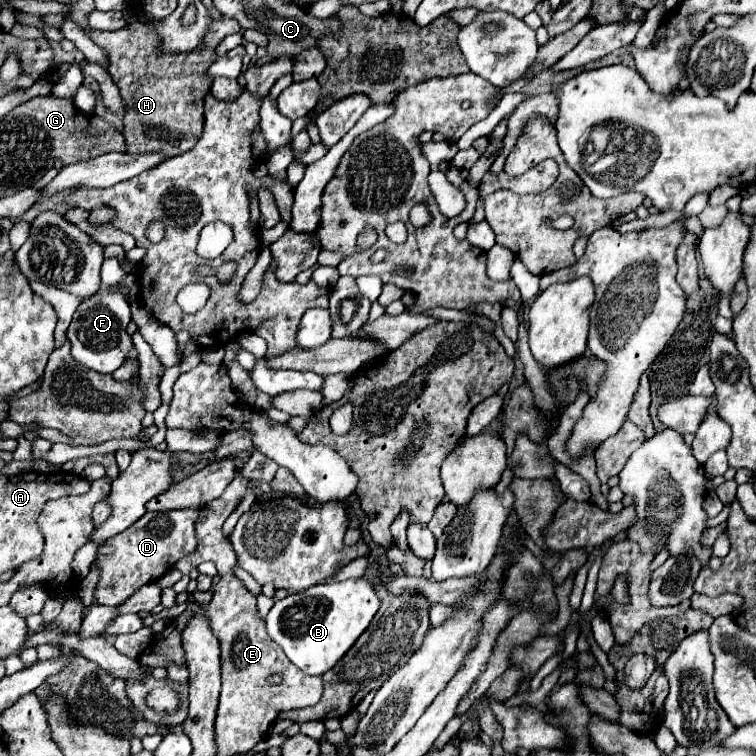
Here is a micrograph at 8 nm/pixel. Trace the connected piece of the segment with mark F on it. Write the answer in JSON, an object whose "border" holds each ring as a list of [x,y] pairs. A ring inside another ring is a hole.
{"border":[[[100,289],[96,295],[82,301],[74,319],[68,327],[68,339],[72,343],[72,357],[96,371],[96,373],[114,373],[132,347],[132,339],[126,333],[126,325],[130,323],[130,305],[126,303],[122,293],[112,293],[108,289]]]}

